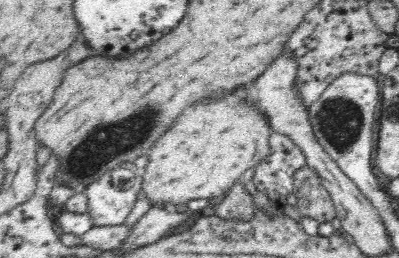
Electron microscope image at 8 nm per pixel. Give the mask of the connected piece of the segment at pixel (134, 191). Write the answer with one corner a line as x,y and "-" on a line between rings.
124,163
88,184
84,192
93,225
124,224
141,190
142,179
142,170
132,163

